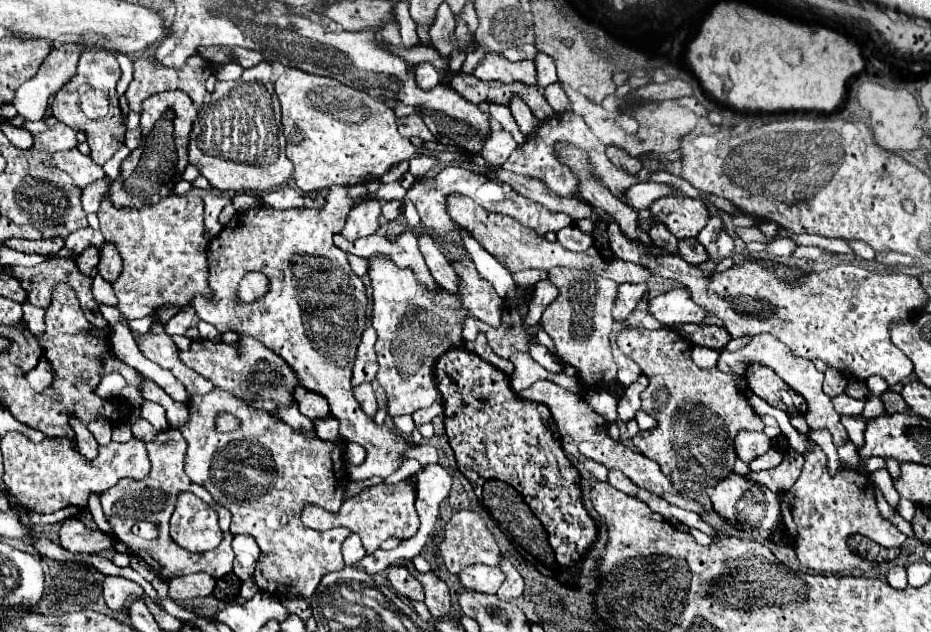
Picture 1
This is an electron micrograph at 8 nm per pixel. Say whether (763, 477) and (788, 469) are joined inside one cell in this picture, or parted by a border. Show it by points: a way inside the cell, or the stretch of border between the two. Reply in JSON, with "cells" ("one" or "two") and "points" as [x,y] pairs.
{"cells":"one","points":[[771,483]]}

